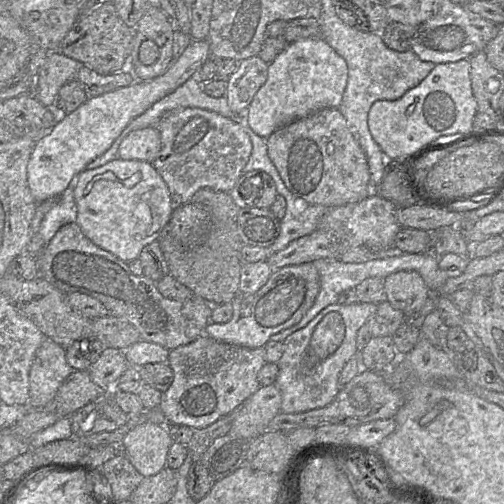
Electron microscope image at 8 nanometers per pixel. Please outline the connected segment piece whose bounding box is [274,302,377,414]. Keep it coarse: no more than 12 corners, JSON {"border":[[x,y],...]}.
{"border":[[376,303],[329,305],[282,342],[281,413],[323,408]]}

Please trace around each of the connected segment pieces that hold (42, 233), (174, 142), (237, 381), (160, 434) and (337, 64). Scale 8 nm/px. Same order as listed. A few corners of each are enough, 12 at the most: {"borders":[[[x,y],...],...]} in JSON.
{"borders":[[[70,185],[45,214],[27,252],[38,255],[62,226],[76,222]],[[179,108],[152,164],[174,205],[229,193],[252,152],[242,126]],[[204,334],[169,351],[158,411],[200,430],[260,387],[263,349]],[[147,421],[125,435],[119,453],[145,478],[166,467],[166,425]],[[322,37],[288,44],[246,116],[268,138],[339,108],[346,60]]]}

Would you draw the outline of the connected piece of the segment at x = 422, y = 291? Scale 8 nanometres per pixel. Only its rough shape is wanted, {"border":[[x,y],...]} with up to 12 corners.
{"border":[[416,271],[383,279],[386,301],[415,317],[430,296]]}

